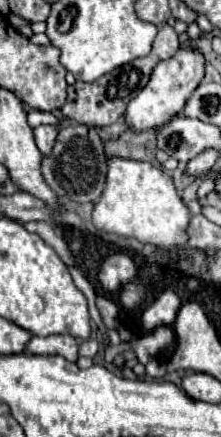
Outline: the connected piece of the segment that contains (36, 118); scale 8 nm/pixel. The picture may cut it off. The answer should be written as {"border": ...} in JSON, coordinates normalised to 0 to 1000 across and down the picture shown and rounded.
{"border":[[[136,252],[127,256],[127,284],[145,293],[154,288],[181,288],[181,284],[244,284],[244,288],[262,288],[271,279],[281,279],[281,270],[262,270],[235,256],[172,256],[172,252]]]}

